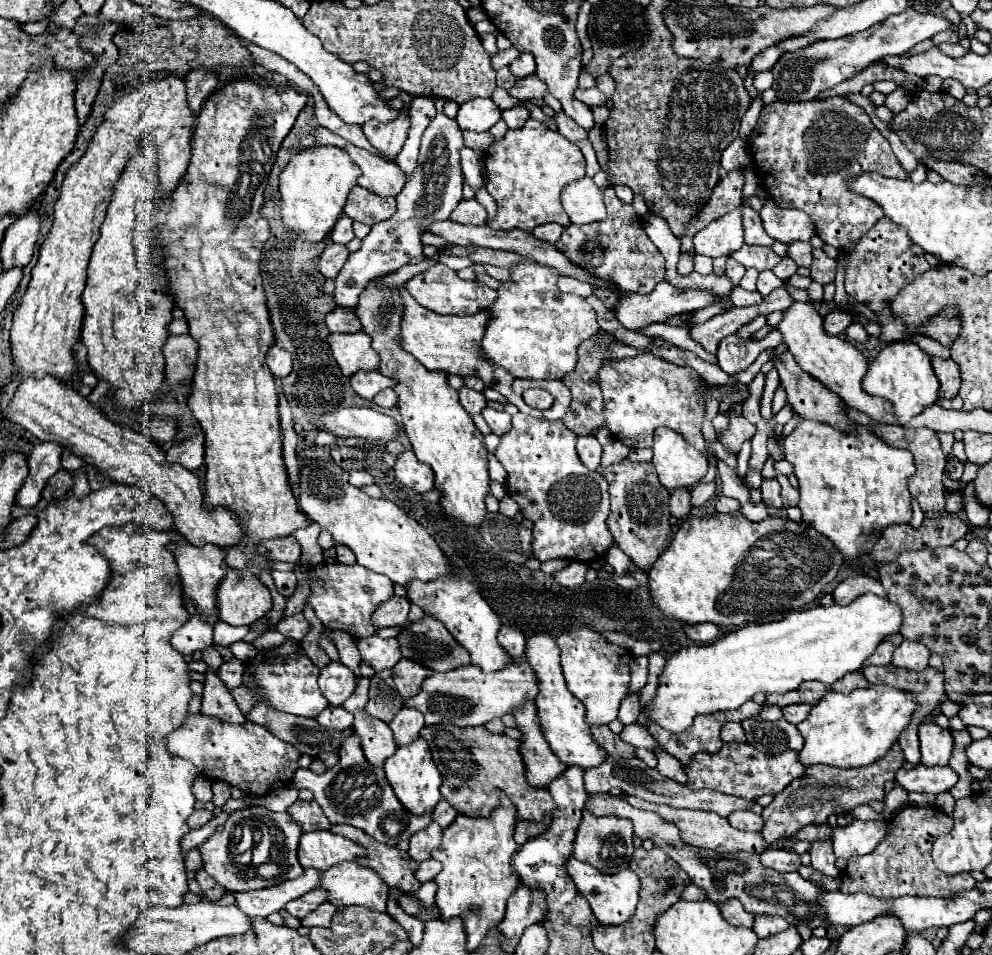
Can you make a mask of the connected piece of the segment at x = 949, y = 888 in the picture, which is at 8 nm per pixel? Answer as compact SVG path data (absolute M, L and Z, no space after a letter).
M905 806L893 818L887 820L887 836L879 842L879 846L859 858L851 858L847 868L841 874L841 892L855 894L865 892L875 898L899 898L899 896L933 896L947 898L963 890L971 890L975 880L969 874L947 876L935 868L931 862L931 848L935 836L949 832L953 828L953 818L933 806Z

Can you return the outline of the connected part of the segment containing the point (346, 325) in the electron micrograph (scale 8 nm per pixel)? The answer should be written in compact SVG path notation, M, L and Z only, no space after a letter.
M335 308L325 316L325 324L329 328L329 332L359 332L361 330L361 322L357 320L353 310L345 310L345 308Z

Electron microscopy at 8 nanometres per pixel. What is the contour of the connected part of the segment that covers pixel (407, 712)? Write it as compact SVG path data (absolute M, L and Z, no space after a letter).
M403 708L393 722L389 724L389 728L393 730L395 742L397 744L411 744L411 740L419 738L419 730L425 726L423 722L423 714L413 710L413 708Z

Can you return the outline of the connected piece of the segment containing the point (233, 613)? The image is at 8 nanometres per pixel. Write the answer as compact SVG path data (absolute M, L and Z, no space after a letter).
M245 572L245 578L239 574L227 574L225 582L219 586L219 620L231 626L249 626L271 608L271 594L257 576Z

